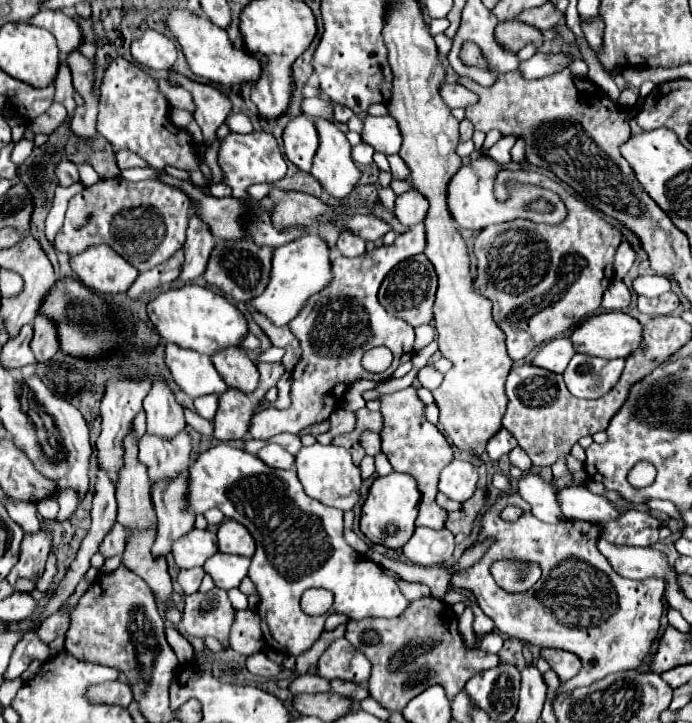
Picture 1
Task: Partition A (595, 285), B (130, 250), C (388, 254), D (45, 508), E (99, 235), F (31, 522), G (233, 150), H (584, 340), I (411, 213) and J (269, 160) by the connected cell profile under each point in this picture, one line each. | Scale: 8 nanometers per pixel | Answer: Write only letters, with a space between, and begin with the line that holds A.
A
B E
C
D
F
G J
H
I

